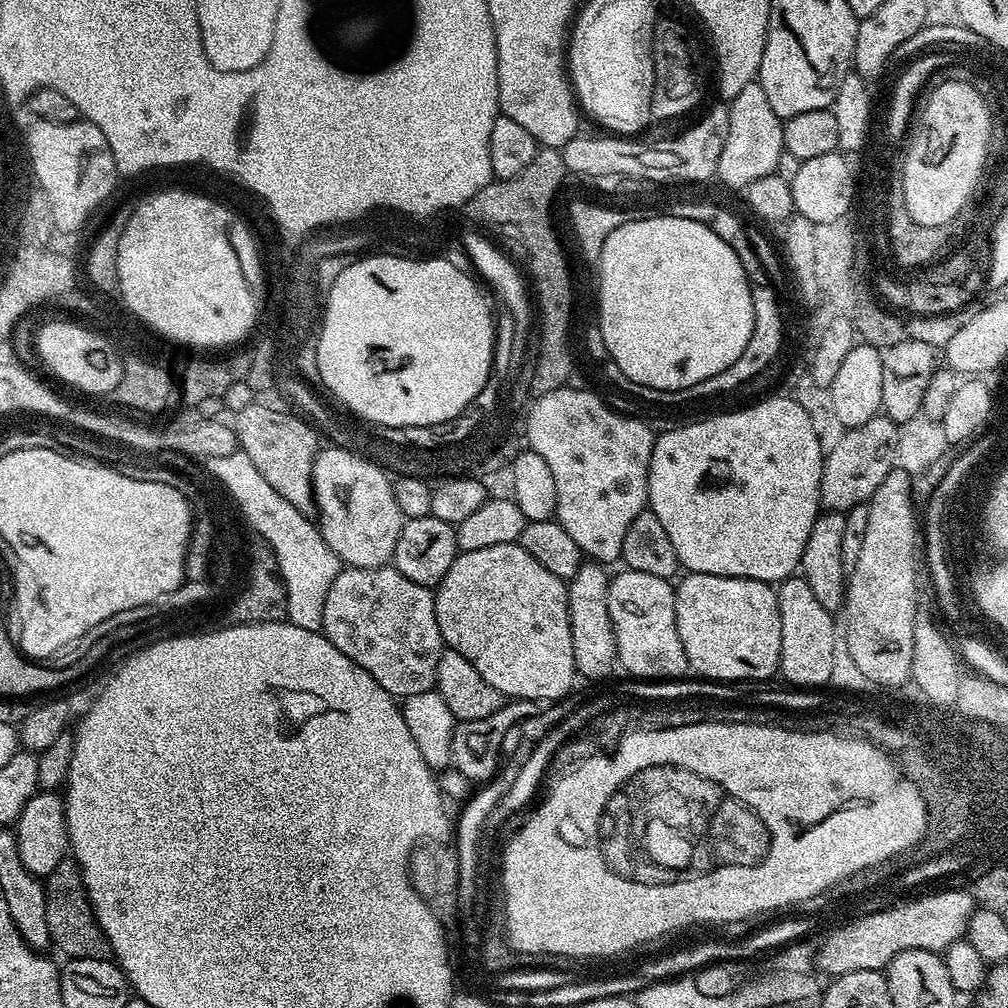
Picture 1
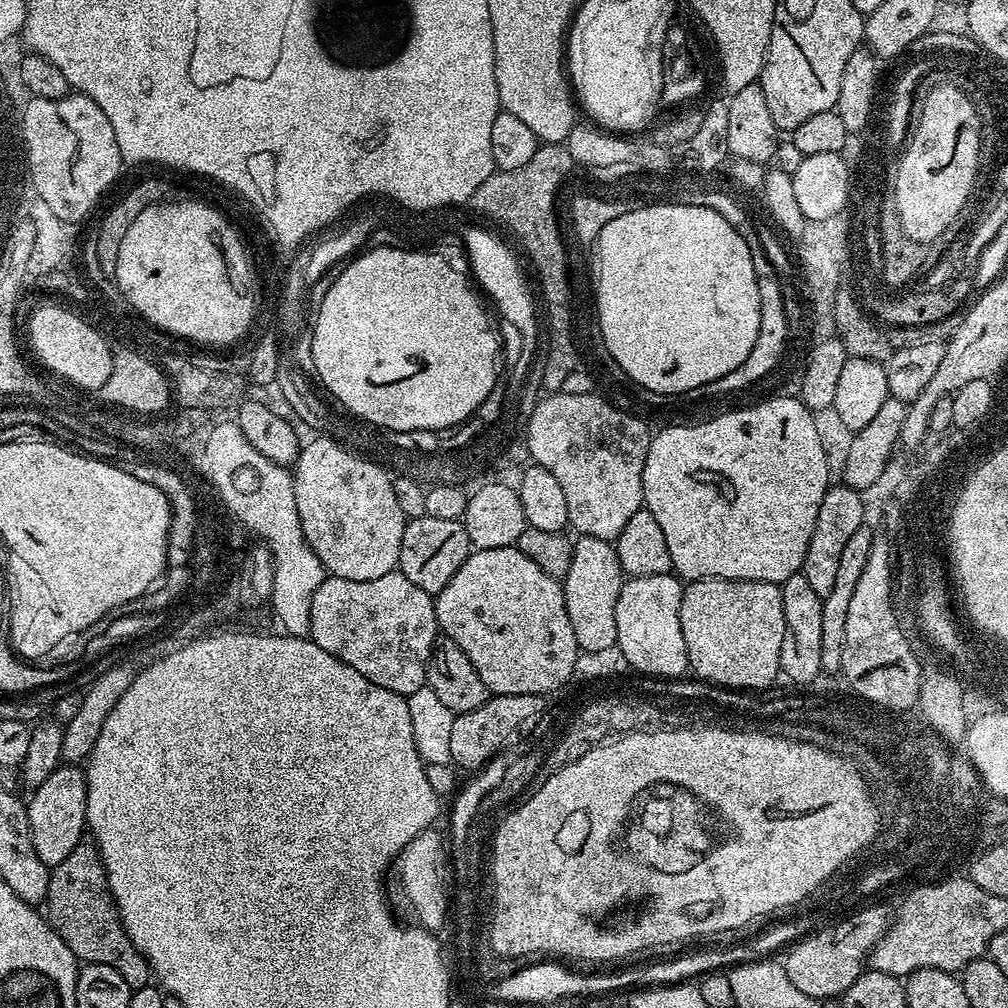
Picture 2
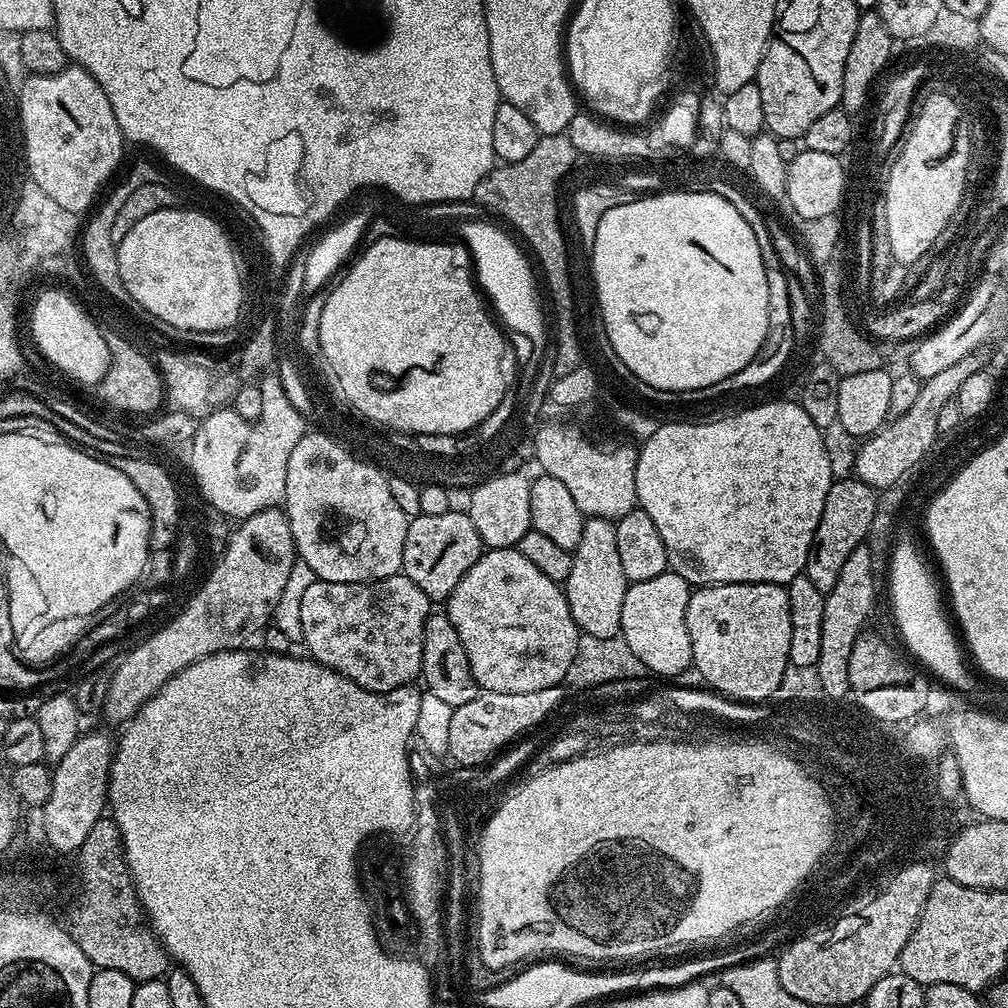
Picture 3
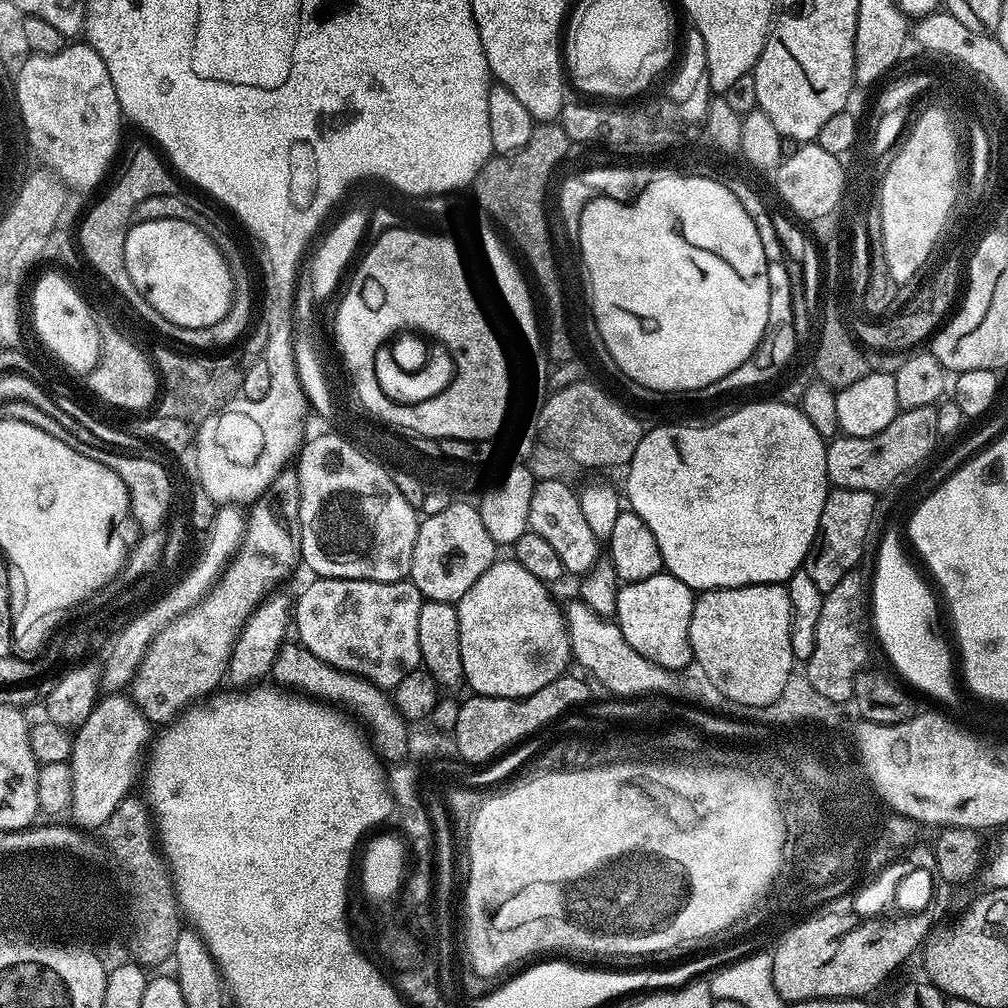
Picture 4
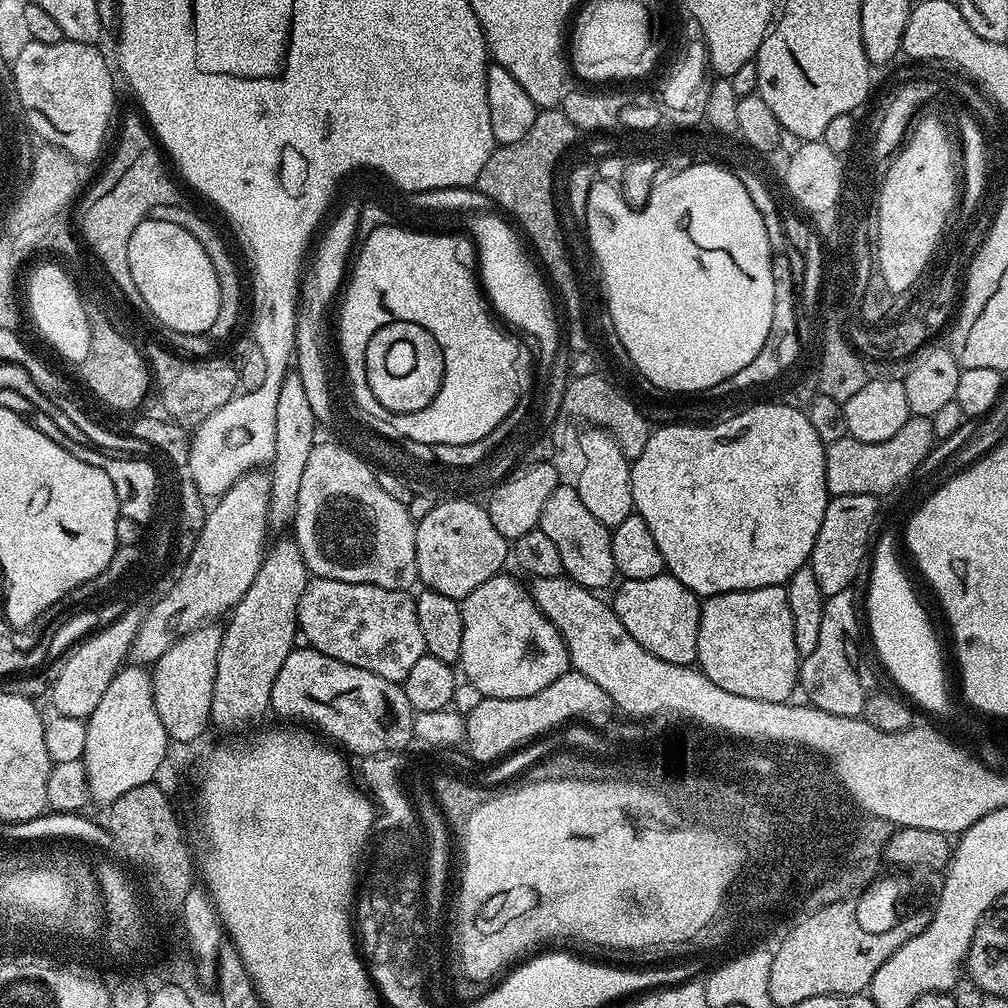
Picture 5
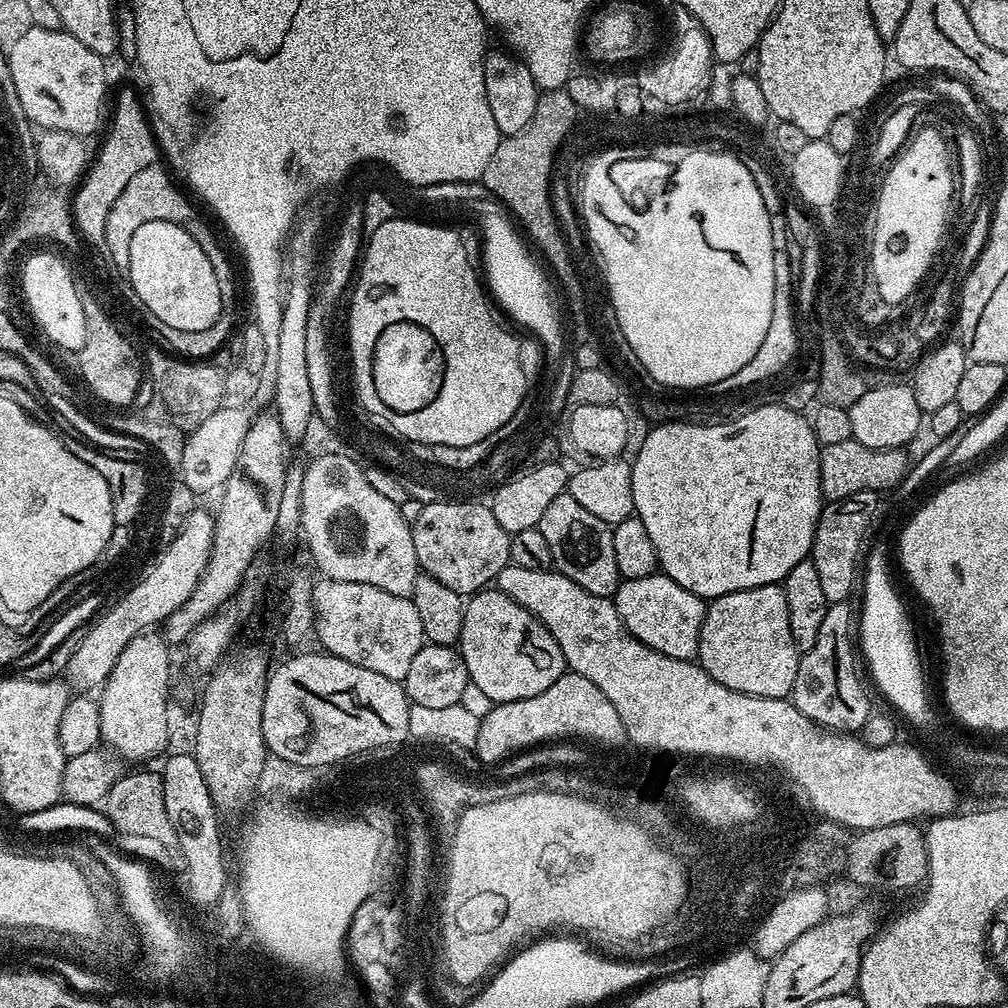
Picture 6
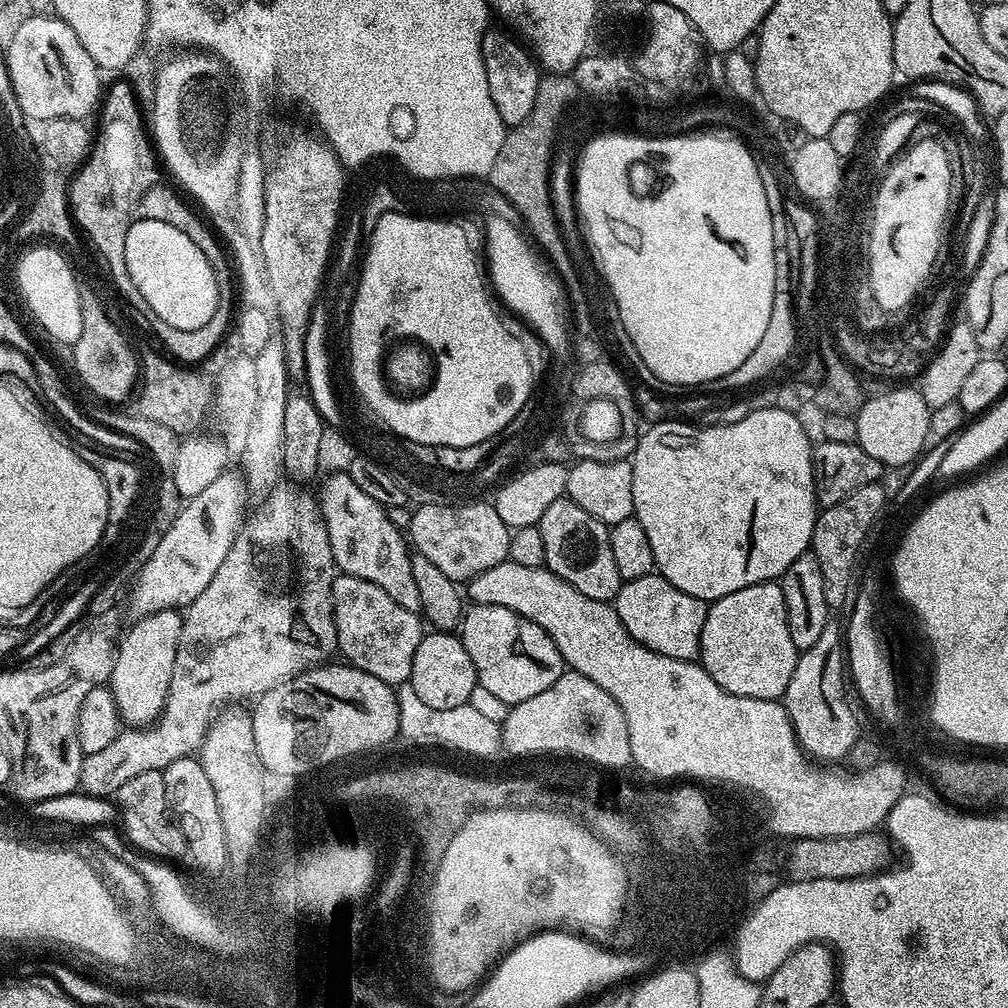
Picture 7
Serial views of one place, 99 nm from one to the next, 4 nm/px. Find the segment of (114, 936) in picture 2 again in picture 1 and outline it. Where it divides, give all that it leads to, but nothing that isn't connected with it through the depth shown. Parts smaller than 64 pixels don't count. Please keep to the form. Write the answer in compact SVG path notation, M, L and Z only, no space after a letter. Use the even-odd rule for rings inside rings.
M65 862L57 866L43 881L46 894L46 926L50 926L50 938L54 948L65 952L65 957L109 959L108 939L98 926L96 915L92 912L92 903L84 889L84 880L80 876L80 867L74 862Z

